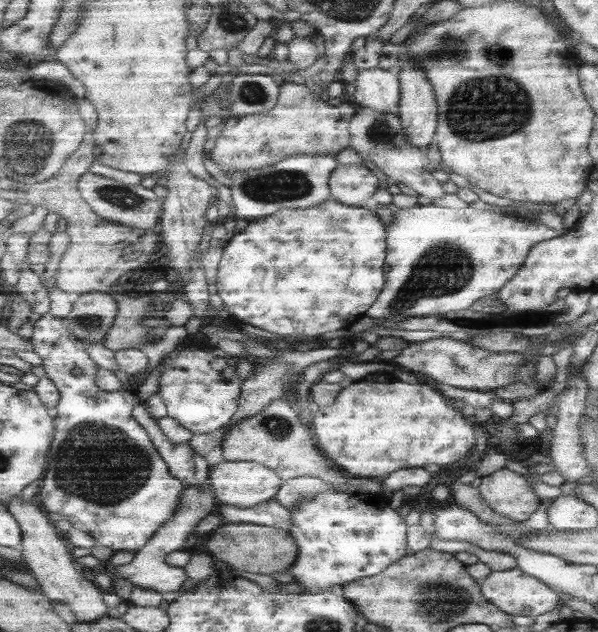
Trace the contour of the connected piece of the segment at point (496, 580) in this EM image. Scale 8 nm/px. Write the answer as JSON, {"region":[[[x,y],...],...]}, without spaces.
{"region":[[[518,566],[504,571],[493,571],[487,578],[479,582],[482,593],[500,609],[513,616],[541,616],[545,612],[555,610],[562,604],[561,595],[555,592],[544,581],[535,576],[525,574]]]}

